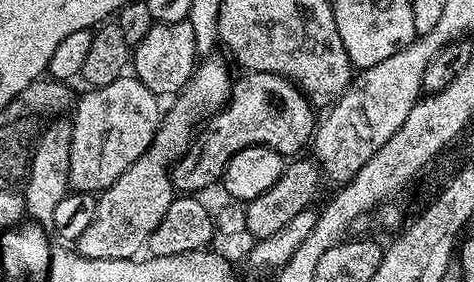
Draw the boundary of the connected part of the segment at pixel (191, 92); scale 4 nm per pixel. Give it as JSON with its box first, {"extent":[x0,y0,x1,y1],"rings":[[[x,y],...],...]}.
{"extent":[77,56,233,259],"rings":[[[204,56],[196,64],[195,74],[189,79],[187,86],[168,104],[172,104],[168,109],[166,106],[153,143],[141,155],[141,159],[137,159],[137,163],[133,163],[125,171],[125,175],[117,179],[117,183],[98,194],[97,215],[93,215],[93,223],[89,223],[85,235],[81,235],[77,243],[77,251],[83,257],[125,259],[144,252],[149,235],[153,235],[157,223],[165,219],[169,203],[177,196],[177,190],[171,184],[171,166],[191,146],[200,126],[212,113],[218,113],[231,95],[233,76],[227,70],[228,62],[223,62],[217,56]]]}

